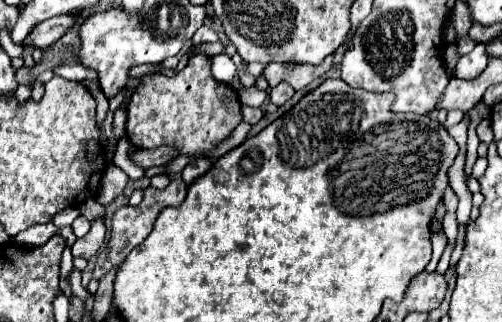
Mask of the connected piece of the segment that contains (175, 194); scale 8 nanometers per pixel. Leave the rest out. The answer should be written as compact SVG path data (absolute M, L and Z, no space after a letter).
M172 180L164 190L156 190L156 188L146 188L144 190L144 200L138 204L138 206L122 206L114 212L112 216L112 234L110 234L110 240L108 240L108 246L100 252L98 260L96 260L96 266L94 266L94 278L100 280L106 272L110 272L112 268L118 268L124 258L128 256L128 252L138 246L150 232L152 232L152 226L160 214L162 208L166 206L178 206L184 198L186 198L186 184L182 180Z

